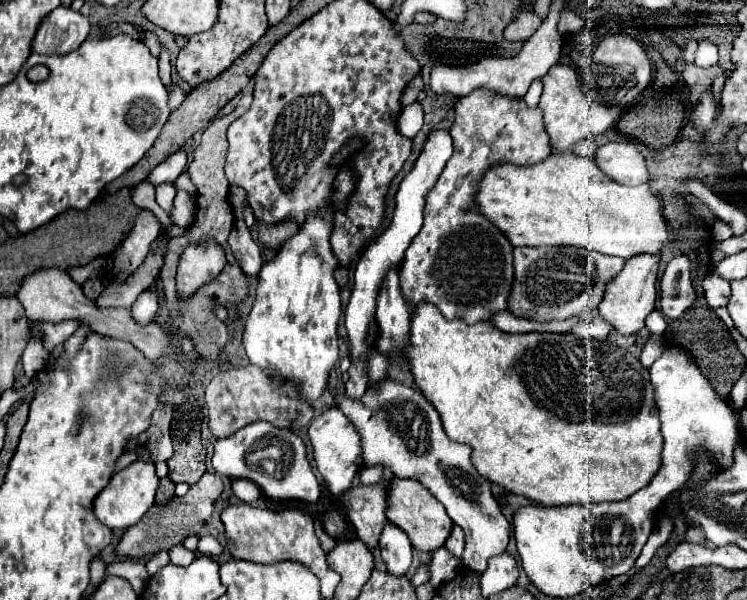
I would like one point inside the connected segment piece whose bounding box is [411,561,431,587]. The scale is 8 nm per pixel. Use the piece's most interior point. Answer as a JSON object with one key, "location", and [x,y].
{"location":[421,575]}

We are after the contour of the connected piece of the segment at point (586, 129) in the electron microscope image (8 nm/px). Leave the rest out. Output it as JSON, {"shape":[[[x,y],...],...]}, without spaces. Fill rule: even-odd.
{"shape":[[[563,63],[553,65],[547,77],[543,77],[543,95],[539,107],[543,109],[545,131],[551,137],[553,153],[567,153],[577,141],[605,133],[621,115],[621,107],[605,107],[603,103],[597,103],[591,97],[587,97],[579,85],[575,71]]]}

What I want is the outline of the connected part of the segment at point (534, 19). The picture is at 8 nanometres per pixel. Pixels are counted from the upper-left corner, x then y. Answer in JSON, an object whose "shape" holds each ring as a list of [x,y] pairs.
{"shape":[[[519,11],[517,19],[511,25],[507,25],[503,37],[507,41],[527,41],[535,33],[535,29],[539,25],[541,25],[541,21],[539,21],[539,17],[535,13],[531,13],[531,11]]]}

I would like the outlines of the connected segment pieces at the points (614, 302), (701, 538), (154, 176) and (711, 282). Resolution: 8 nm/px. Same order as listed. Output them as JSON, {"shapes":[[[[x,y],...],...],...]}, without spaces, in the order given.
{"shapes":[[[[639,253],[639,257],[629,257],[621,269],[621,273],[617,273],[617,277],[613,277],[613,281],[609,281],[609,285],[605,287],[605,297],[599,303],[599,315],[613,325],[613,329],[621,331],[623,335],[631,335],[639,329],[643,329],[645,325],[645,317],[655,309],[655,299],[657,299],[657,273],[659,273],[659,255],[657,253]]],[[[689,525],[687,533],[685,533],[685,541],[687,543],[697,543],[697,545],[705,545],[705,533],[699,525]]],[[[183,151],[173,153],[169,159],[165,159],[161,165],[157,165],[151,175],[147,177],[149,183],[153,183],[155,187],[159,187],[161,183],[175,183],[175,179],[185,171],[187,165],[187,155]]],[[[709,273],[703,279],[705,299],[711,307],[725,307],[729,301],[729,281],[725,281],[719,273]]]]}

